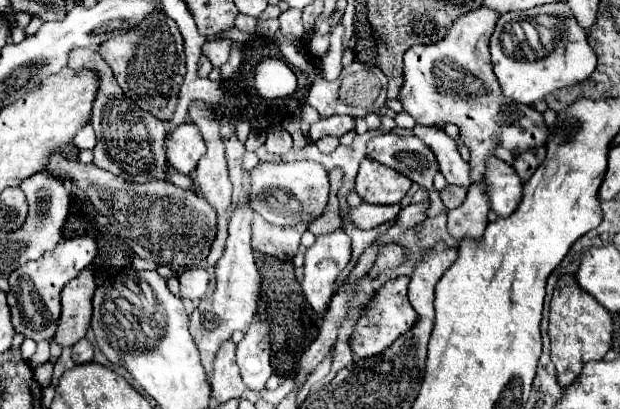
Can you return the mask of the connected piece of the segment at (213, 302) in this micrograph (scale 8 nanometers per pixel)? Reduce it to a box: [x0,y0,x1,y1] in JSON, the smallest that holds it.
[190,203,262,373]

